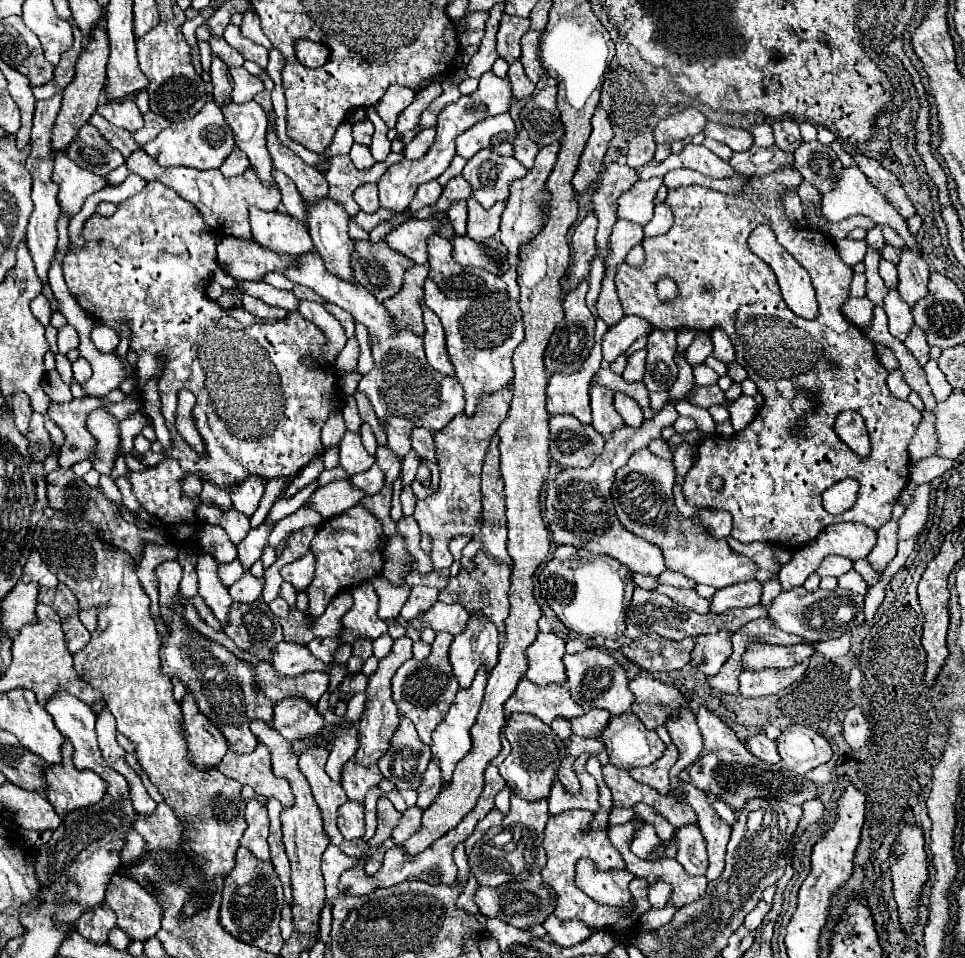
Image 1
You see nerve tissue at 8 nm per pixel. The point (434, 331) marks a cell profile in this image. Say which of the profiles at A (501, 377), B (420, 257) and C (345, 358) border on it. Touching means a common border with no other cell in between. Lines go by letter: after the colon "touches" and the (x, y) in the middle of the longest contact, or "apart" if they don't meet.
A: touches (444, 336)
B: apart
C: apart

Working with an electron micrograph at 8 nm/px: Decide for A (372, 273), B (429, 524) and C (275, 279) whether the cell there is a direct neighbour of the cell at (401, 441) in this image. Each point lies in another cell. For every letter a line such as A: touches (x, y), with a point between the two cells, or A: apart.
A: touches (370, 292)
B: touches (448, 422)
C: touches (289, 278)

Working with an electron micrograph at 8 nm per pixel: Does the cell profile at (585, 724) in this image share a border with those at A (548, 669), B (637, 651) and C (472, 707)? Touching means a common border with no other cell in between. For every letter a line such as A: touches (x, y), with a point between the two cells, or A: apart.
A: apart
B: apart
C: apart

